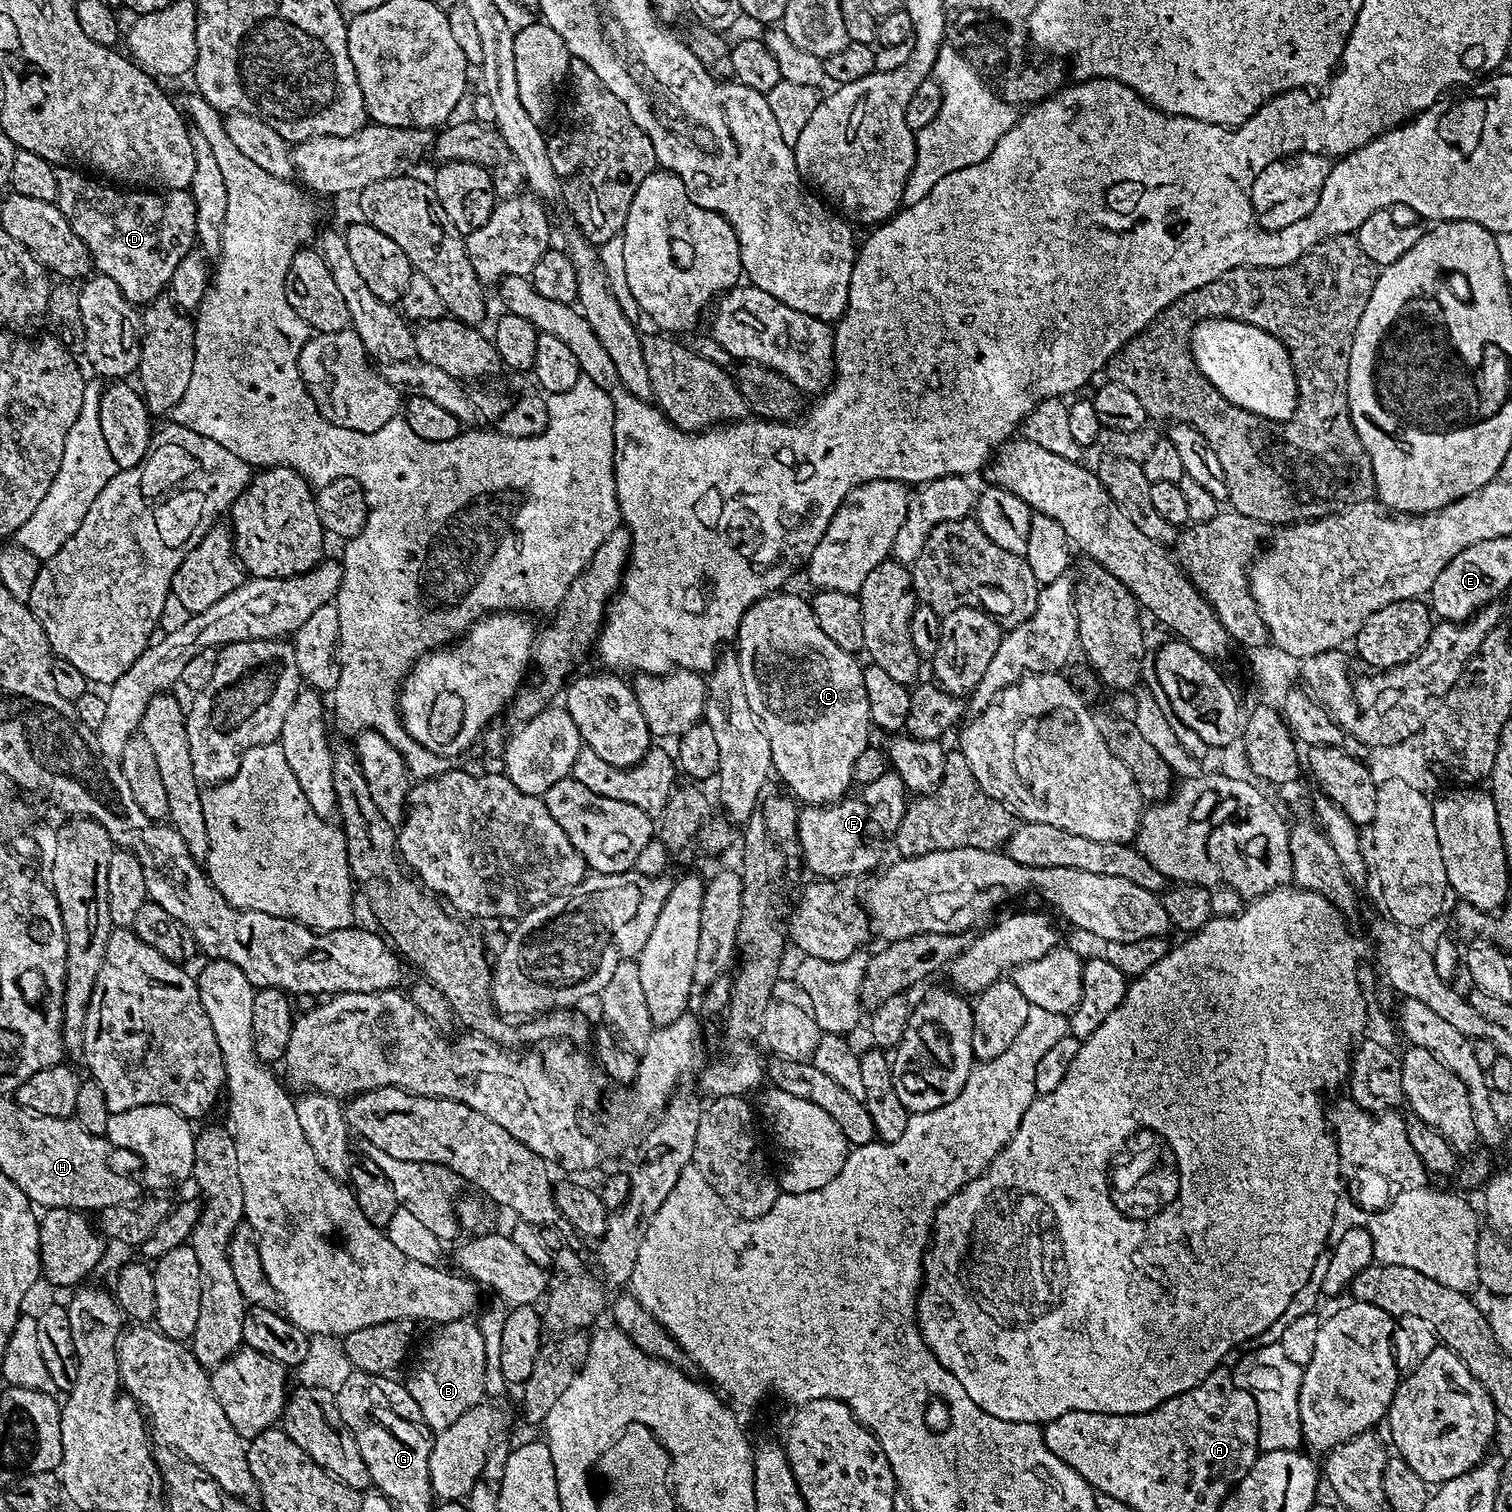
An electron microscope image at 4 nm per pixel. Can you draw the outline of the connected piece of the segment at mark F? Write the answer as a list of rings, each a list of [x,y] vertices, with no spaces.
[[[889,770],[886,774],[882,774],[882,778],[877,778],[876,781],[870,782],[869,784],[863,785],[859,789],[860,793],[857,796],[852,796],[853,794],[845,795],[842,799],[838,800],[834,804],[829,805],[807,805],[803,807],[798,814],[797,817],[797,832],[800,836],[800,847],[801,847],[801,855],[806,868],[810,868],[819,879],[833,879],[837,880],[839,878],[860,878],[863,872],[868,872],[872,867],[875,866],[876,863],[880,860],[880,851],[883,850],[884,844],[880,840],[886,839],[886,841],[895,833],[895,830],[900,822],[902,822],[902,814],[904,813],[904,809],[906,807],[906,799],[904,800],[904,796],[906,797],[906,789],[904,783],[900,781],[900,776],[894,772]]]

